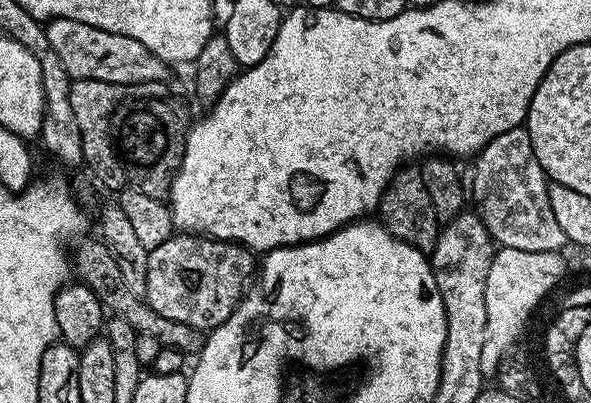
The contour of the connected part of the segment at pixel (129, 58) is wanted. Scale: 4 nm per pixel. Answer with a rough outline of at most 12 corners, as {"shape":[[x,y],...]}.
{"shape":[[53,17],[50,47],[69,78],[165,80],[138,39]]}

